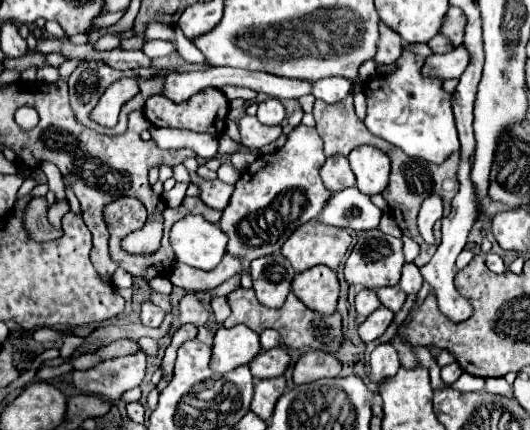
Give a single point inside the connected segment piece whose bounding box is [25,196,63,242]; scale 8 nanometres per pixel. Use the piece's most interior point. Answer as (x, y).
(36, 222)

